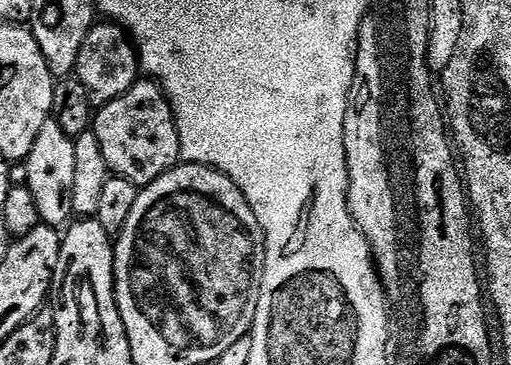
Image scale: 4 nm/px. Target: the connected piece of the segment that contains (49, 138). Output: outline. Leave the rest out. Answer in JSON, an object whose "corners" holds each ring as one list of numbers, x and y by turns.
{"corners":[[50,119,43,123,39,135,35,138,35,147,31,147,28,157,23,162,25,168,24,184,28,185,35,197,35,207,39,207,41,224,65,227,74,216,72,209,72,184,75,174,74,138,68,137,59,123]]}

